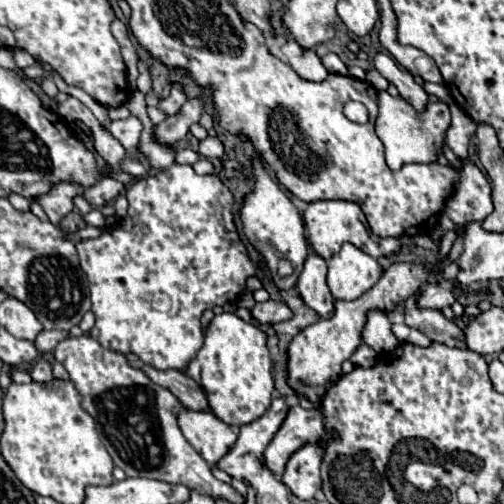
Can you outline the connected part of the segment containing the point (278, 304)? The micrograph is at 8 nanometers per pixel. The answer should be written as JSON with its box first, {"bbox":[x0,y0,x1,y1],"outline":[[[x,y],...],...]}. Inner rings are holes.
{"bbox":[252,301,292,325],"outline":[[[266,301],[266,303],[256,303],[252,307],[252,317],[262,325],[274,325],[280,321],[288,321],[292,313],[282,301]]]}

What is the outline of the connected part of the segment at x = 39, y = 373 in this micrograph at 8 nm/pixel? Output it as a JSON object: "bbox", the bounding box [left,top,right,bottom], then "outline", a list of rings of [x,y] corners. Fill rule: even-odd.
{"bbox":[30,359,54,383],"outline":[[[38,359],[38,361],[34,363],[30,375],[32,375],[32,379],[38,381],[38,383],[48,383],[48,381],[54,379],[54,375],[52,375],[52,365],[48,363],[48,359]]]}

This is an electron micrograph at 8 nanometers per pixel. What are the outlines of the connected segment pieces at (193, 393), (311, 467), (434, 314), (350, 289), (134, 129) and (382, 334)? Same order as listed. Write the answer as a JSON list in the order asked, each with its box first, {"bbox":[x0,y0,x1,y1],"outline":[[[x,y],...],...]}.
[{"bbox":[126,353,208,411],"outline":[[[126,353],[126,359],[128,363],[134,367],[134,369],[140,369],[148,375],[148,379],[160,387],[166,387],[170,389],[178,401],[186,407],[192,407],[192,409],[202,409],[202,411],[208,411],[208,403],[204,399],[204,391],[200,391],[200,385],[190,379],[188,375],[184,375],[182,371],[176,371],[176,369],[168,369],[168,371],[158,371],[150,365],[146,365],[140,357],[136,357],[134,353]]]},{"bbox":[282,443,322,499],"outline":[[[304,443],[298,451],[290,455],[286,471],[282,475],[282,483],[298,499],[312,499],[322,485],[320,463],[322,463],[320,443]]]},{"bbox":[404,291,464,349],"outline":[[[422,291],[410,295],[410,299],[406,301],[406,307],[404,307],[406,325],[422,331],[432,341],[444,343],[448,347],[460,347],[462,349],[464,347],[462,329],[456,327],[450,319],[446,319],[440,311],[418,307],[420,295],[422,295]]]},{"bbox":[328,243,384,301],"outline":[[[344,243],[328,261],[328,287],[334,299],[352,301],[372,289],[382,273],[384,271],[376,259],[352,243]]]},{"bbox":[110,115,142,151],"outline":[[[130,115],[128,119],[120,119],[120,121],[112,121],[110,127],[112,135],[122,143],[122,147],[126,151],[132,151],[132,147],[138,145],[140,141],[140,135],[142,135],[142,121],[136,117],[136,115]]]},{"bbox":[362,309,400,353],"outline":[[[372,309],[366,315],[366,325],[362,329],[362,343],[372,347],[376,353],[390,353],[394,351],[400,341],[392,333],[388,309]]]}]

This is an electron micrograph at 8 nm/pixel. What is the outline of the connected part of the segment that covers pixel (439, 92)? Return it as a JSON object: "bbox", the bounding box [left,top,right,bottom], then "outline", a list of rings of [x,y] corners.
{"bbox":[423,82,454,105],"outline":[[[424,82],[423,88],[428,94],[435,95],[439,100],[444,101],[447,105],[450,105],[454,101],[446,85]]]}

